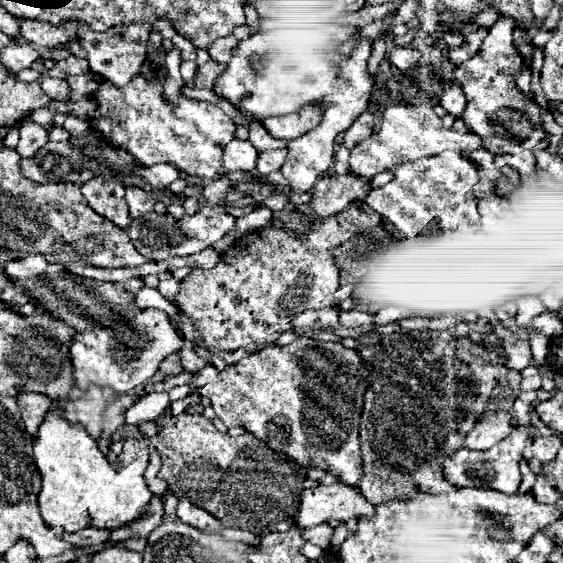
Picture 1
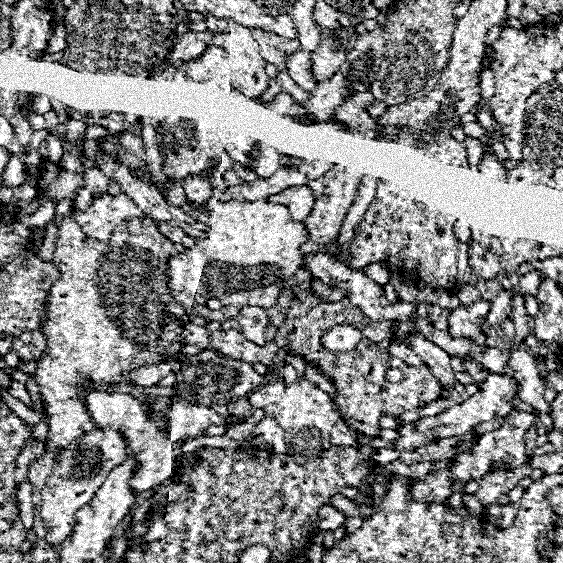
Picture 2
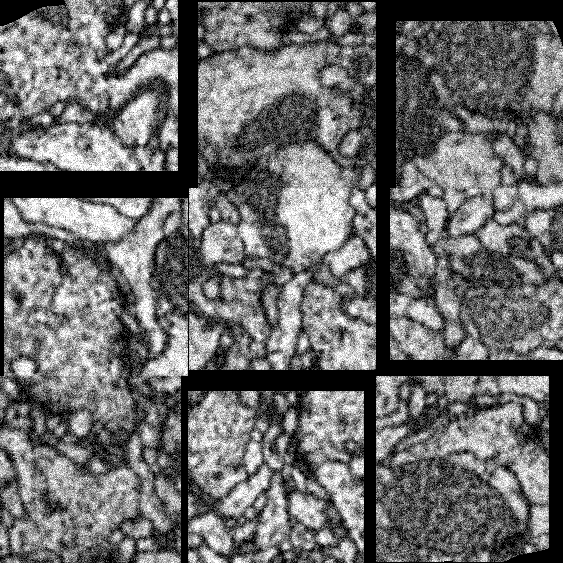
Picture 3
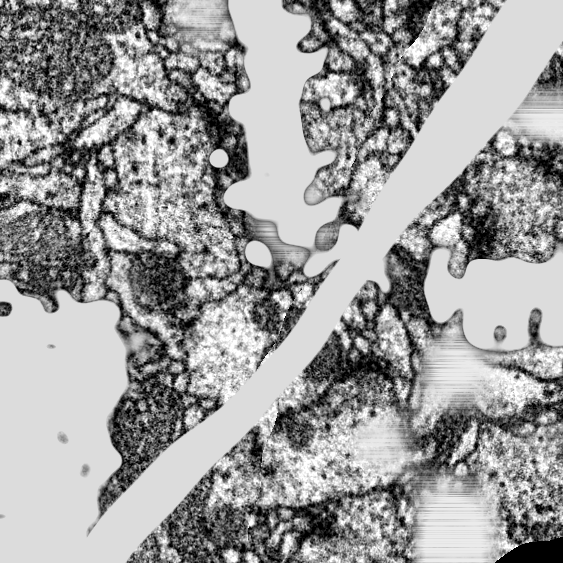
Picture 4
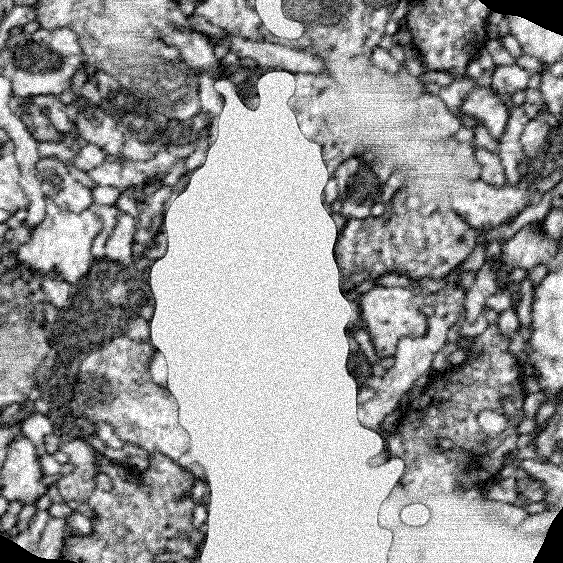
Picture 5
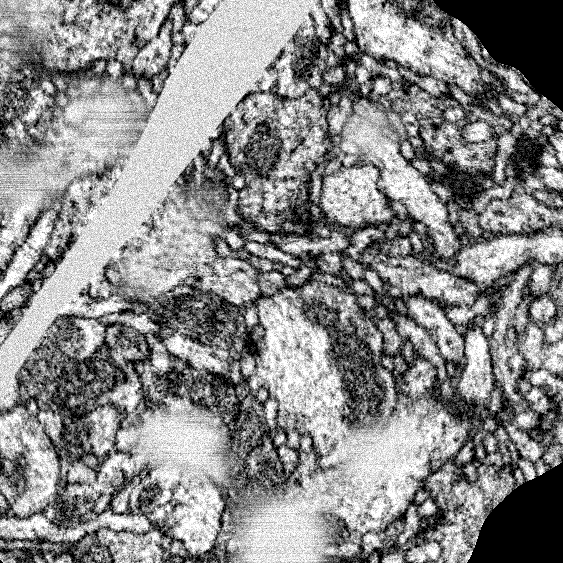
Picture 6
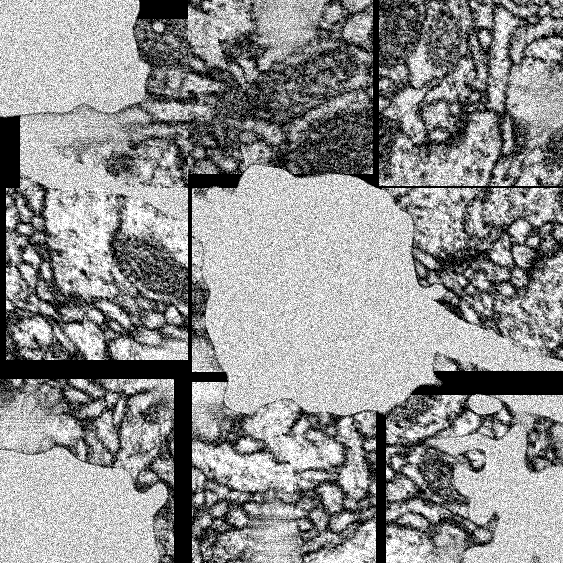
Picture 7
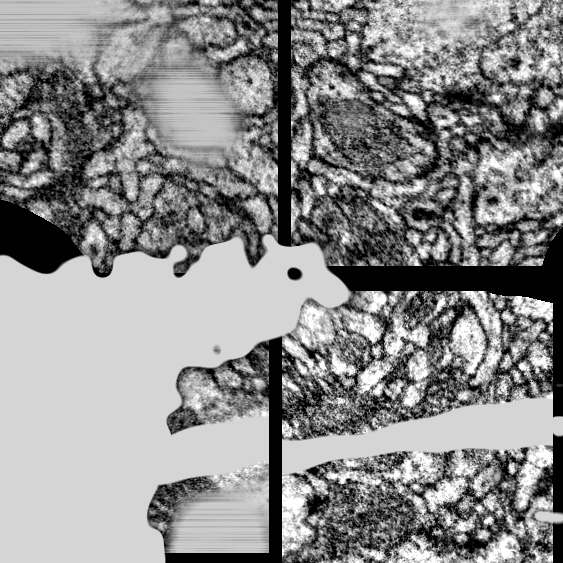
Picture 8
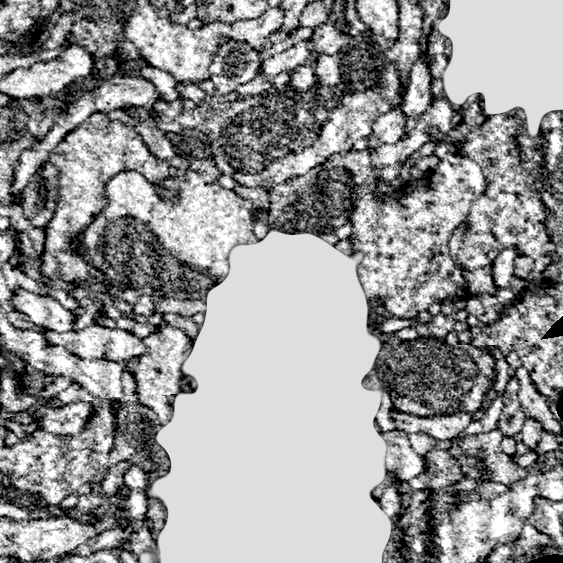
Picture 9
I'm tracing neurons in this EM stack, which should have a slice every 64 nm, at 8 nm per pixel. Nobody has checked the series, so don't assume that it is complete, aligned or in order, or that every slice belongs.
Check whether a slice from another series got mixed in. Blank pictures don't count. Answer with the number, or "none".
1

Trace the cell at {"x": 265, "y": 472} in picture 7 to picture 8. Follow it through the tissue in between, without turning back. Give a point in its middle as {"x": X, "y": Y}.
{"x": 245, "y": 157}

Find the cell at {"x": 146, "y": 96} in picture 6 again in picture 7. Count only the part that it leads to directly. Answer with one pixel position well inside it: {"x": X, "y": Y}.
{"x": 483, "y": 304}

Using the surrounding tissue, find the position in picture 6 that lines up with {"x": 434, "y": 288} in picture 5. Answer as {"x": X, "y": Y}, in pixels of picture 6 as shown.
{"x": 340, "y": 143}

